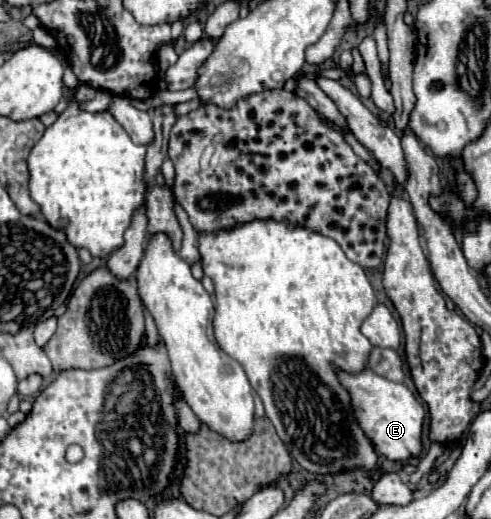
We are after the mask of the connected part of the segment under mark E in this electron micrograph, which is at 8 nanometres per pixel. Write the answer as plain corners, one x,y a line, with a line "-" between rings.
365,369
357,375
339,373
339,381
351,393
355,417
359,417
359,425
363,425
363,431
367,433
367,437
371,437
377,453
385,455
389,461
401,463
423,453
421,435
427,411
423,403
417,401
415,395
403,383
387,381
371,369

